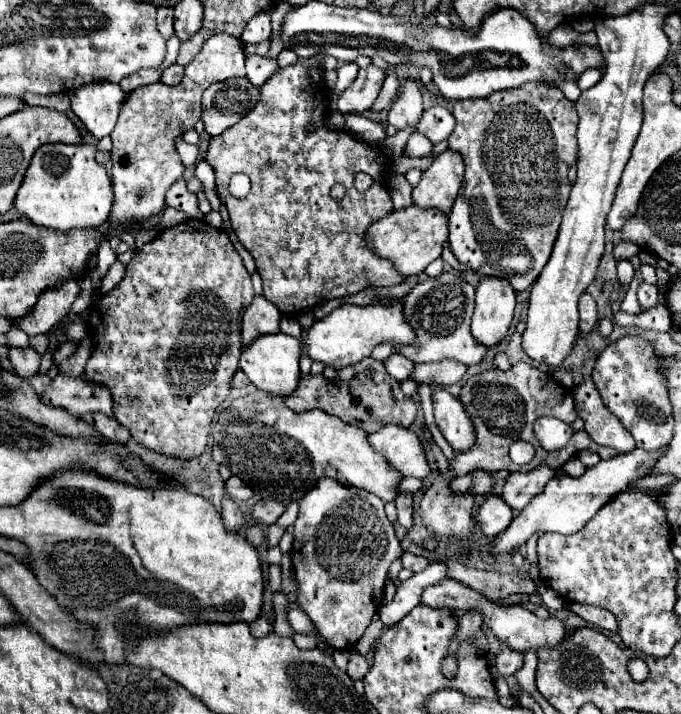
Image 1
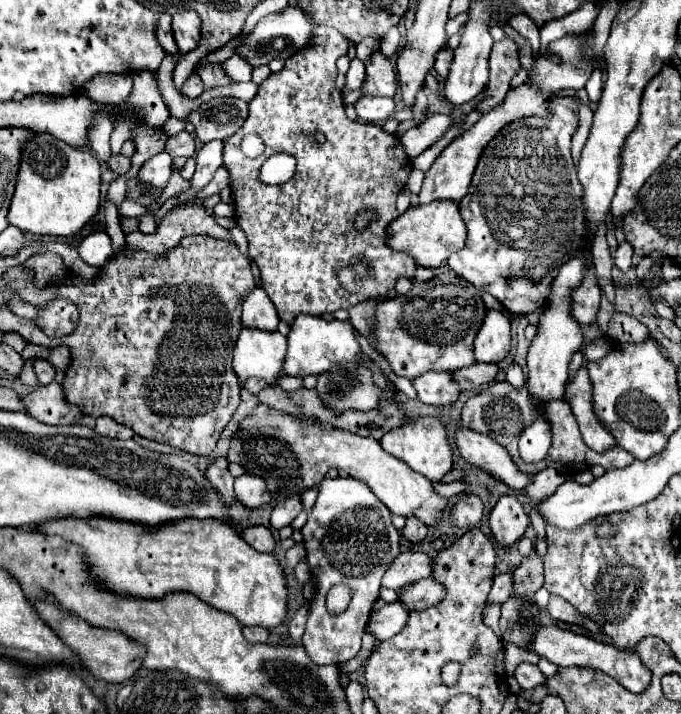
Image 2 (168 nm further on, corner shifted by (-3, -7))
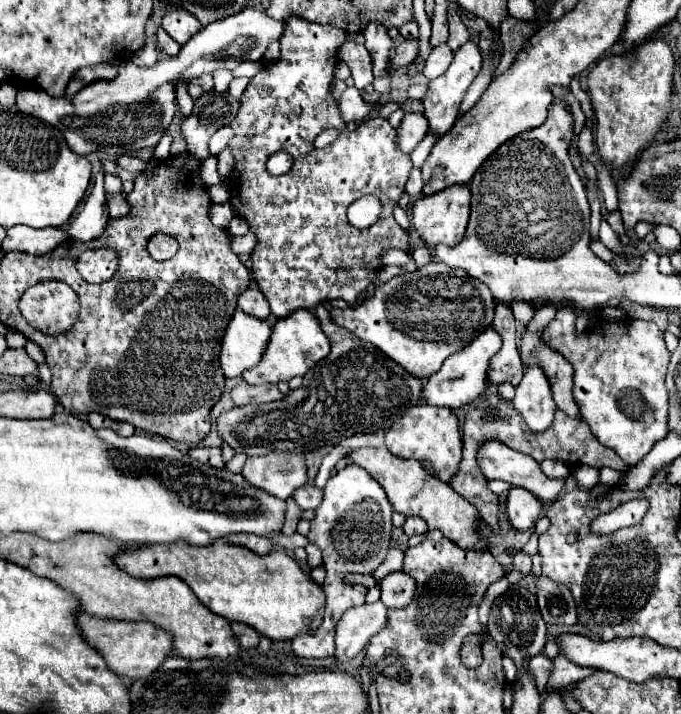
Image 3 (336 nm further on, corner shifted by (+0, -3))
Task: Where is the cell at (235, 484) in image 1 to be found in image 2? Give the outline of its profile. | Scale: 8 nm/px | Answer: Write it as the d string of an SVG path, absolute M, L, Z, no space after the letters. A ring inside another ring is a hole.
M246 473L246 475L238 477L234 483L234 489L236 489L236 497L242 499L242 503L246 503L246 507L250 507L250 509L262 507L274 499L274 495L266 487L266 481L258 475Z

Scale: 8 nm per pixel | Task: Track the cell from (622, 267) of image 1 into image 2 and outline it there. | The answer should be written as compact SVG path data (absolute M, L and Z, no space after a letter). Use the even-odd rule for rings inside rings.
M622 241L616 249L616 259L614 259L616 267L620 271L628 271L632 267L632 245L628 241Z

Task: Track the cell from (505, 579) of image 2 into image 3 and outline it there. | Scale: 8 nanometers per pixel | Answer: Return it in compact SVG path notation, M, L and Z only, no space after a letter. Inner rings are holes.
M519 551L515 555L515 559L513 559L513 569L521 571L523 575L529 575L531 573L531 559L529 559L529 555L525 555L523 551Z

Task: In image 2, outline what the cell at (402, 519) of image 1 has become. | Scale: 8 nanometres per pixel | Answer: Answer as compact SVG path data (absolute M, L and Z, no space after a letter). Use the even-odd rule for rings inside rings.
M408 517L406 519L406 527L404 527L404 537L408 539L408 541L412 541L412 543L420 543L424 537L426 537L426 533L428 533L428 527L420 521L420 519L416 519L416 517Z

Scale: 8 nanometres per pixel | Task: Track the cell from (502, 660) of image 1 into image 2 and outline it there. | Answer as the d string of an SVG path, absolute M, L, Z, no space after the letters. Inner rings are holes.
M530 663L518 665L514 677L516 677L516 681L518 681L518 685L522 689L534 689L534 687L538 687L538 685L542 685L546 681L546 677L538 669L538 665L530 665Z

